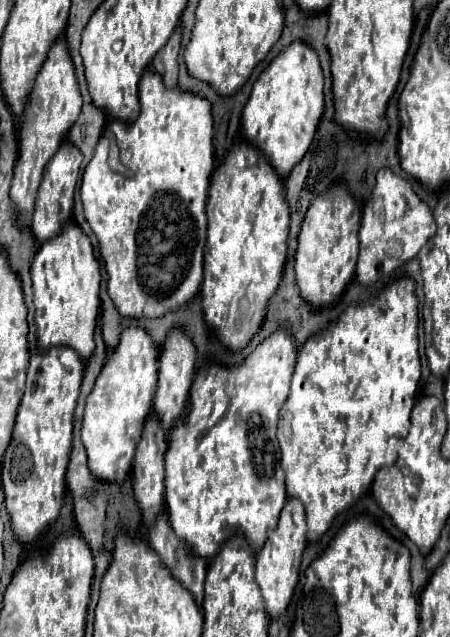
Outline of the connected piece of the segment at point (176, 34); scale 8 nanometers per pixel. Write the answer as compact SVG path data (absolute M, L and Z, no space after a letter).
M179 22L177 28L173 30L171 38L157 52L157 56L153 58L153 64L151 64L165 78L167 86L177 84L177 58L179 58L179 50L181 50L181 36L183 36L183 24Z

